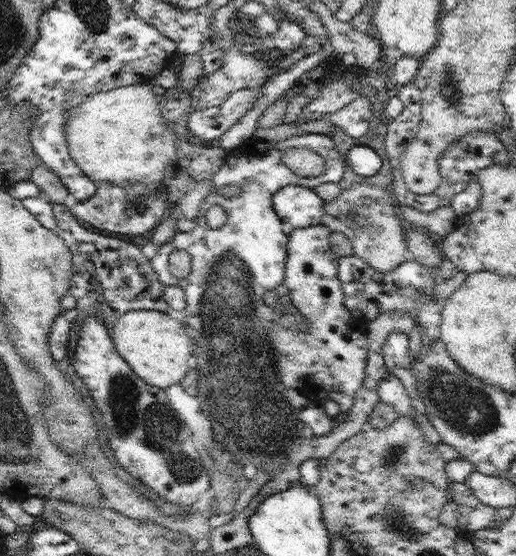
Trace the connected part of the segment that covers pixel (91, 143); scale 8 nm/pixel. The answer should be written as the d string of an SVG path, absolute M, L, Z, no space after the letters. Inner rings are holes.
M137 83L96 92L85 97L82 103L76 104L75 108L70 110L65 129L69 155L89 180L111 182L115 186L145 184L149 188L159 188L166 192L160 185L163 184L167 167L179 165L178 148L175 144L176 136L173 130L166 128L157 95L151 88L150 84Z

